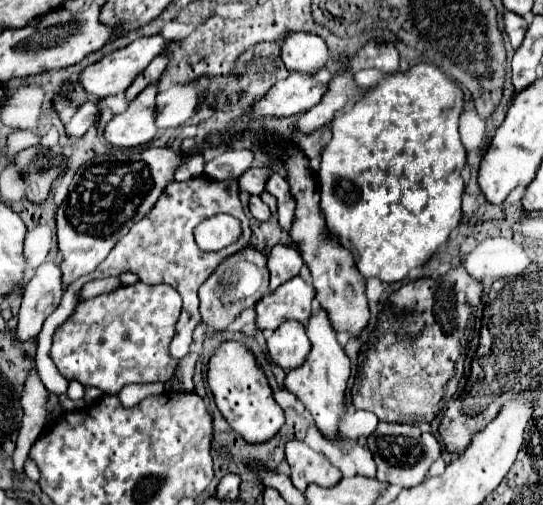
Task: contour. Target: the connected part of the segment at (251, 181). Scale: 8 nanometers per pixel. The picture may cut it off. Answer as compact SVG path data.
M249 168L245 174L241 174L237 184L239 184L241 192L261 194L263 188L265 188L265 178L267 178L267 170L265 168Z

